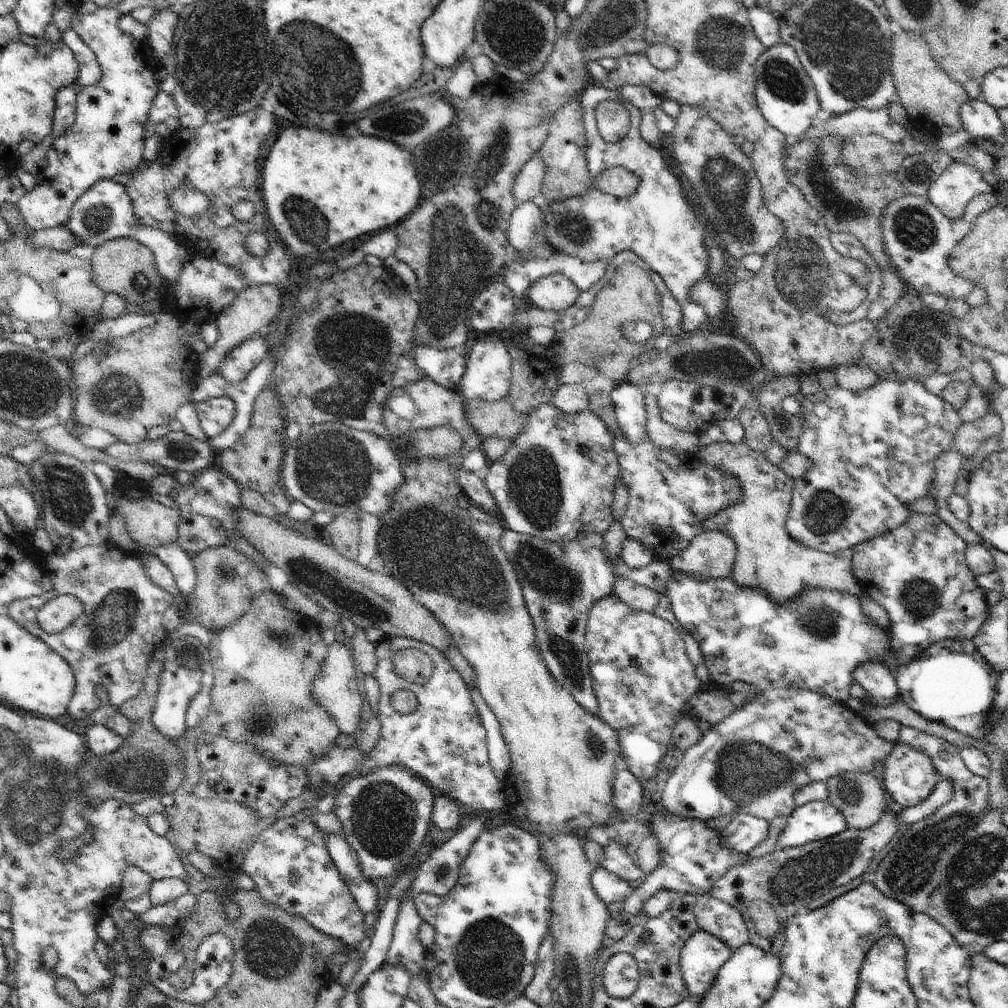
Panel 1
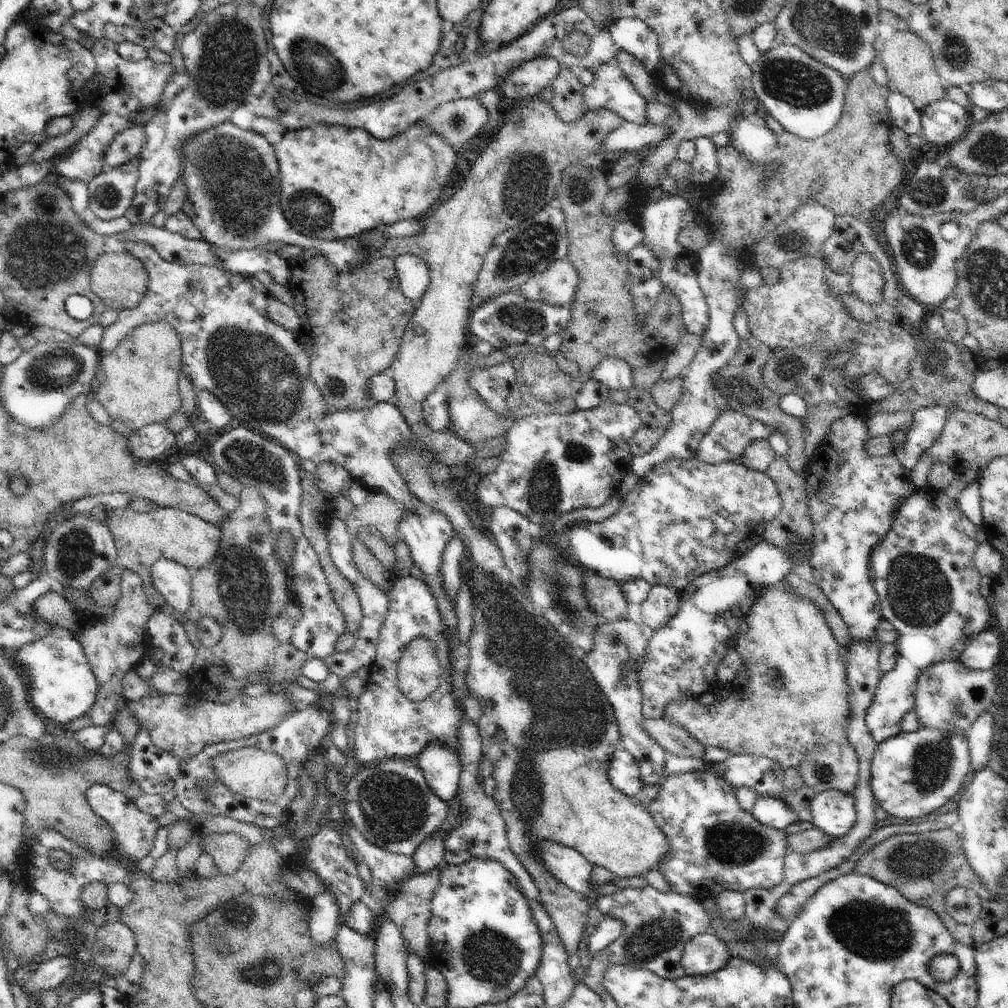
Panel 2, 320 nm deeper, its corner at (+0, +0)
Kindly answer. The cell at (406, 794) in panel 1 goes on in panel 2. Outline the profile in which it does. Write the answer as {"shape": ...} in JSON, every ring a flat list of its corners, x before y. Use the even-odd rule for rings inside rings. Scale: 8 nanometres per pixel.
{"shape":[[394,758,369,766,355,774,341,792,343,810,348,822,353,824,371,843,398,855,411,857,412,853,439,828,442,822,453,818,451,805,442,800,428,786,422,770,412,758]]}

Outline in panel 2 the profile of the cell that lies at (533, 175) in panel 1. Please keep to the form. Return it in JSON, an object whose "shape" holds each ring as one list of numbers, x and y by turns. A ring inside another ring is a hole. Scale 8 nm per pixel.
{"shape":[[624,121,614,132,611,132,603,142,601,151,639,151,646,145,659,145,672,134,667,122,659,125,637,125]]}

